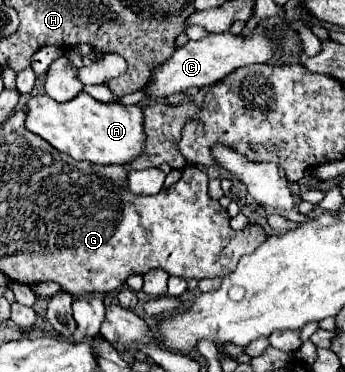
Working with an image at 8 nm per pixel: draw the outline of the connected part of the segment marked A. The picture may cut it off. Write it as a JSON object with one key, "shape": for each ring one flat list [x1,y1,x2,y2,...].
{"shape":[[81,92,69,102,55,102,47,94,35,96,27,102,25,128,47,140,59,152,69,154,75,160,87,160,95,164,119,164,127,166,145,150,143,110,141,106,119,106,117,102,99,102,87,92]]}

